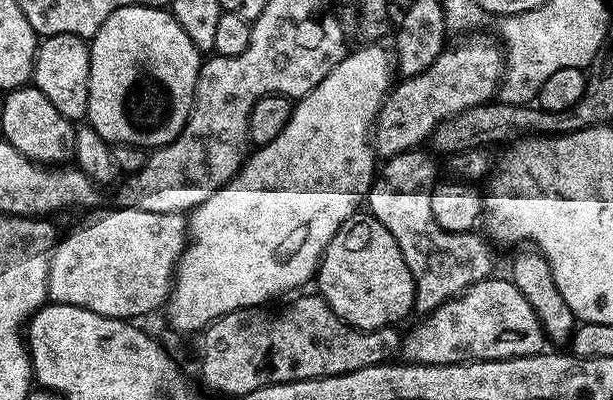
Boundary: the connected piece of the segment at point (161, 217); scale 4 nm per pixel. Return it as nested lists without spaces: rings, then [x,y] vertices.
[[[127,207],[97,208],[56,242],[48,258],[48,301],[94,311],[103,317],[140,319],[167,302],[176,276],[176,264],[188,243],[188,223],[182,213],[155,213]]]

